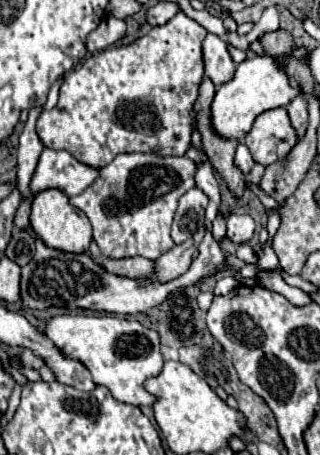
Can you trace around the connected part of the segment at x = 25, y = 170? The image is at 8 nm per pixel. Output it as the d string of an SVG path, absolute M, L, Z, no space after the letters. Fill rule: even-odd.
M31 107L31 109L29 109L29 119L27 119L25 129L23 129L21 137L19 137L17 187L19 187L19 191L23 193L23 197L29 197L29 195L31 195L31 191L29 191L29 181L31 181L31 175L35 173L39 155L41 155L41 151L43 151L43 143L41 143L41 139L37 137L37 131L35 131L35 123L37 123L37 117L39 117L41 111L43 111L43 107Z

